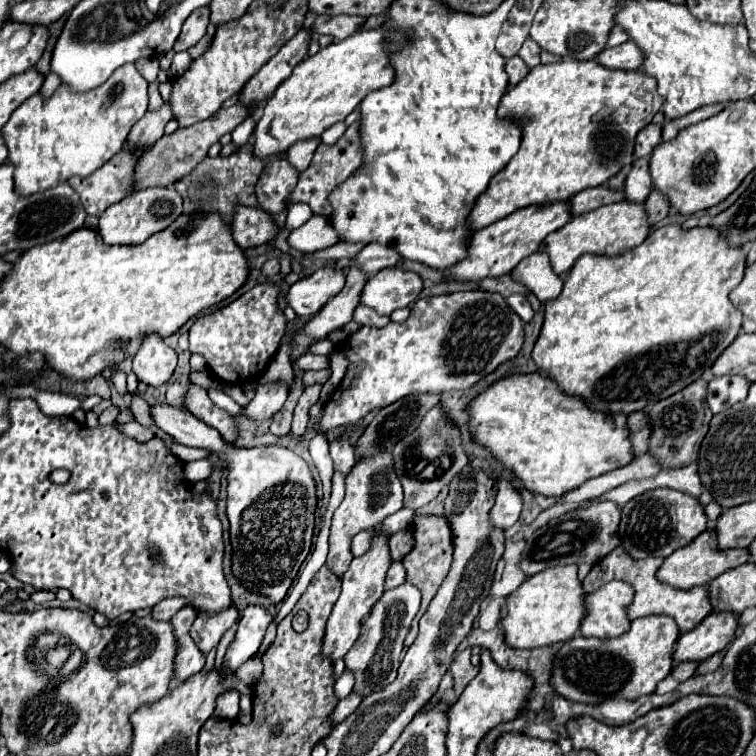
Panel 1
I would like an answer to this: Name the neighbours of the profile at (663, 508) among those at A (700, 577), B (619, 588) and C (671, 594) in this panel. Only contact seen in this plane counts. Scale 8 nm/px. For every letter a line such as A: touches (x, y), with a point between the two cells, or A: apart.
A: touches (685, 545)
B: apart
C: touches (638, 560)

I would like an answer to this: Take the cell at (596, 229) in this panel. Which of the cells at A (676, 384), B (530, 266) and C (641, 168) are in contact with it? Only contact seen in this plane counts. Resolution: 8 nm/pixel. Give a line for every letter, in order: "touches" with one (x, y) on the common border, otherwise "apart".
A: touches (605, 255)
B: touches (549, 261)
C: touches (632, 201)

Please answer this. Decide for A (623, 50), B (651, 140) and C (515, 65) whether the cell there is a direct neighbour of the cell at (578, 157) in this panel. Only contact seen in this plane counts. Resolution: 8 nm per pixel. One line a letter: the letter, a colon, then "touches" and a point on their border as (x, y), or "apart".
A: touches (614, 68)
B: touches (635, 138)
C: touches (522, 79)

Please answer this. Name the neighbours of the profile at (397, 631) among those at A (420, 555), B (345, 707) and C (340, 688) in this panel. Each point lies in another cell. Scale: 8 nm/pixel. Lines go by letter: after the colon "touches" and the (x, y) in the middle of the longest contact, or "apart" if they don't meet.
A: touches (418, 609)
B: touches (358, 694)
C: touches (353, 677)

